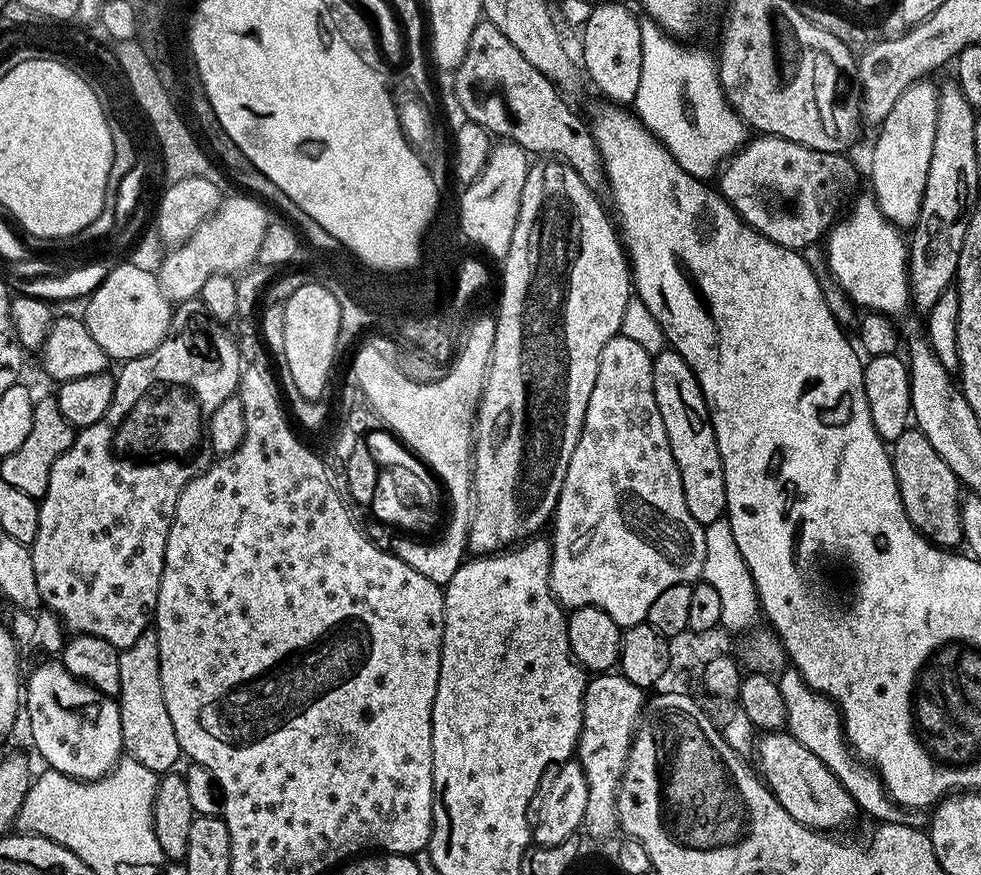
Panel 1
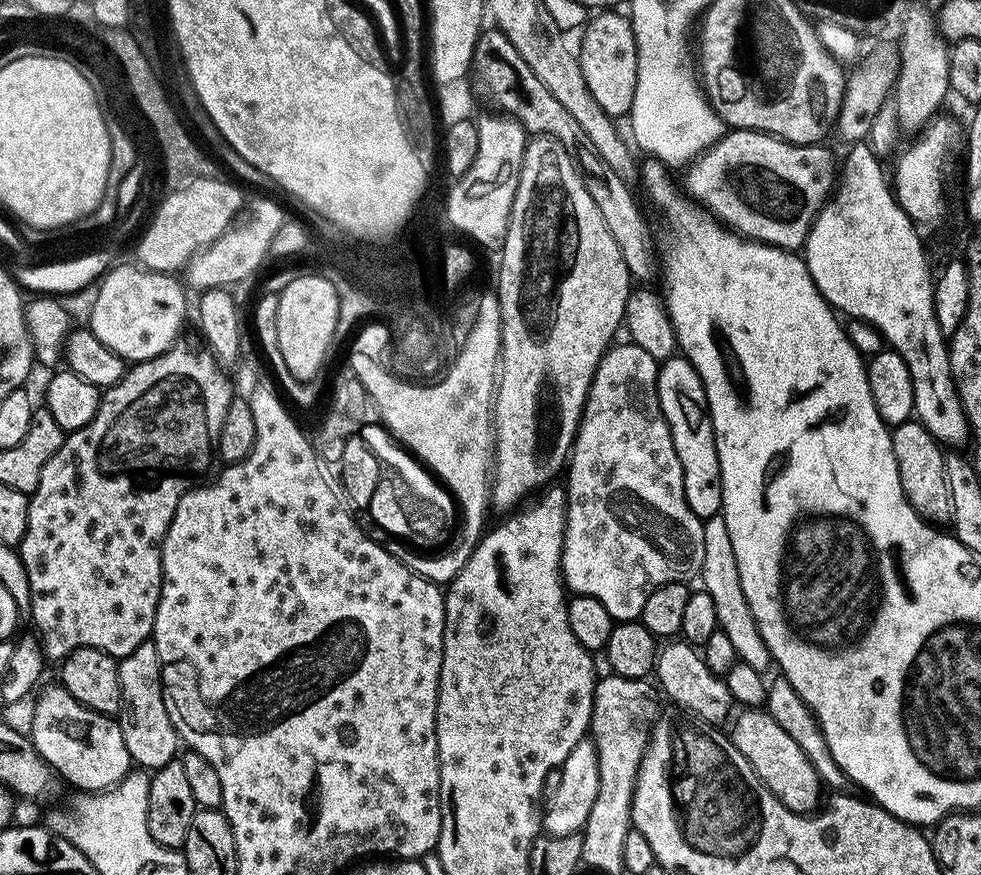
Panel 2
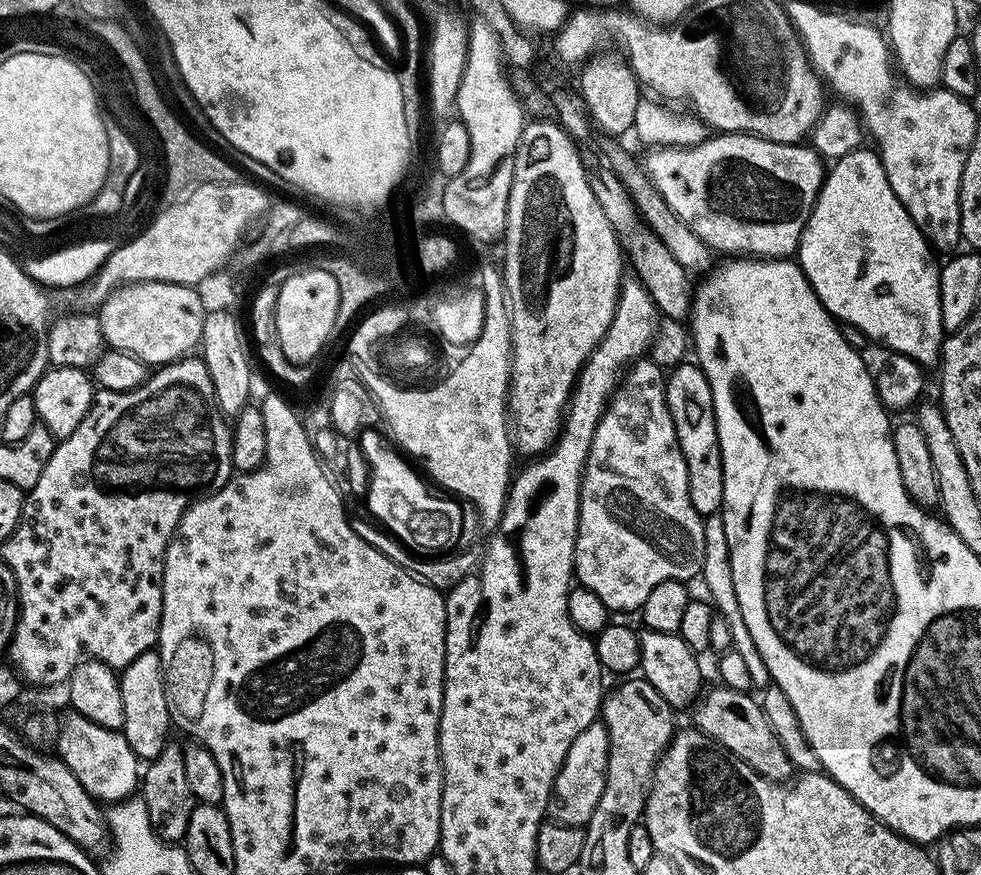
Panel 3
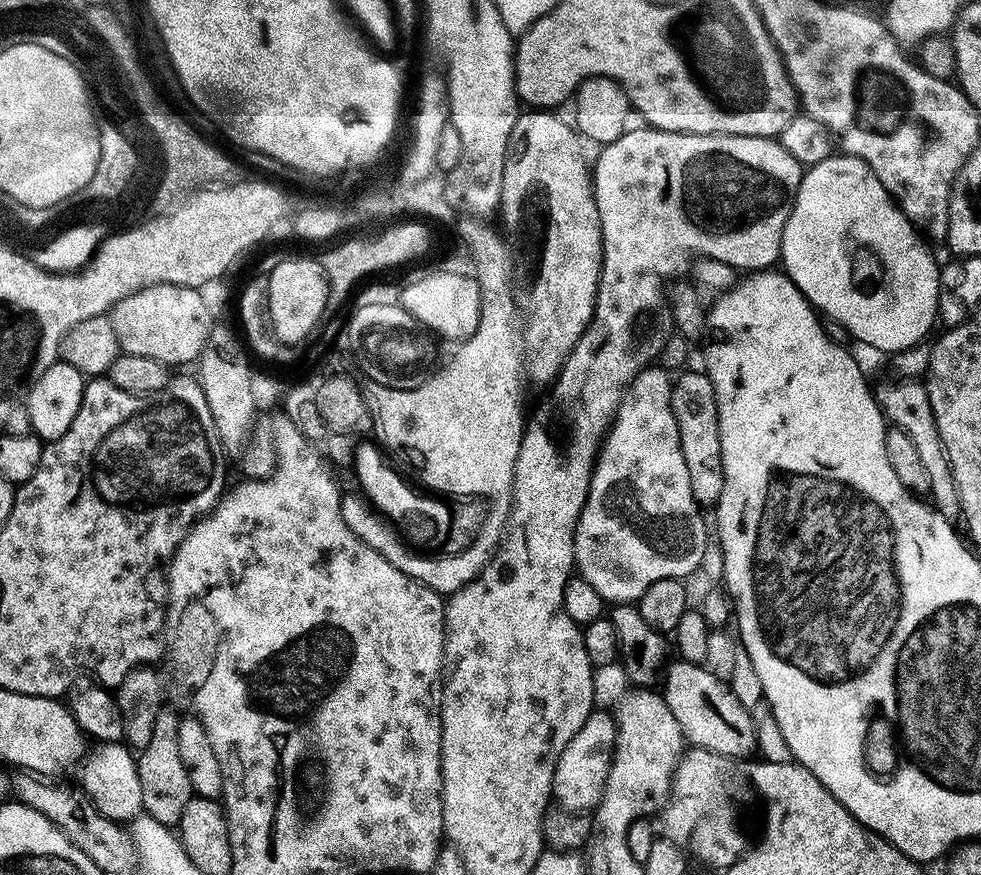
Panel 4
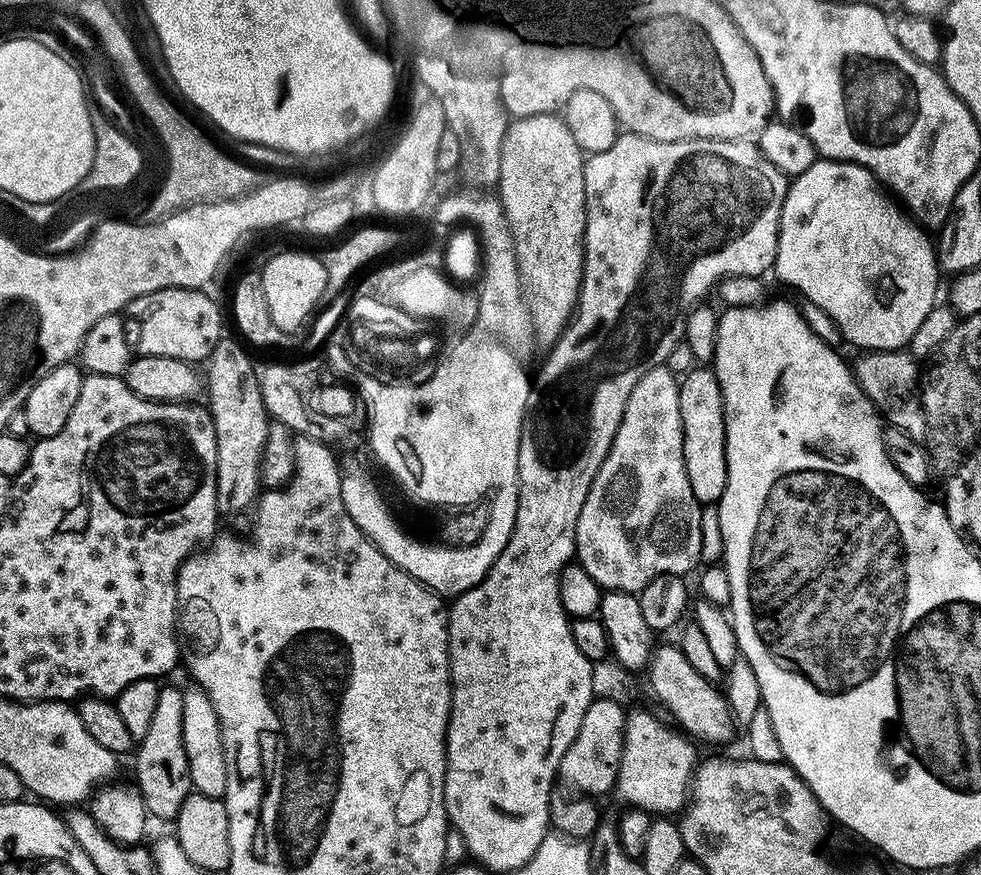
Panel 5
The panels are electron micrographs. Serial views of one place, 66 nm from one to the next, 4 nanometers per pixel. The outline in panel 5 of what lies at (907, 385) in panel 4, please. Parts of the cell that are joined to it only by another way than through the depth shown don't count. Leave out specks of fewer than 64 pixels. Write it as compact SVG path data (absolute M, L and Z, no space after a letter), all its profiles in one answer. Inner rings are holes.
M893 350L890 352L865 351L851 365L852 373L856 375L856 385L870 398L877 413L891 427L900 428L910 434L915 440L923 441L926 436L924 426L924 411L920 408L920 393L918 385L922 379L918 361L911 351Z

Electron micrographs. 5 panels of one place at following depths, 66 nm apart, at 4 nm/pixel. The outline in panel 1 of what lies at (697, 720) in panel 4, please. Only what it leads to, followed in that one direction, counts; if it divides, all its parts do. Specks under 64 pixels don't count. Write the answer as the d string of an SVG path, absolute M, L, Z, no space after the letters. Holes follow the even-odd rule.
M787 730L763 733L758 740L758 756L759 752L759 775L786 814L799 824L817 830L832 830L828 828L840 828L858 816L856 802L846 786L842 786L842 782L822 766L821 760L810 754L810 750L806 750L806 746L802 746L802 742L795 740Z

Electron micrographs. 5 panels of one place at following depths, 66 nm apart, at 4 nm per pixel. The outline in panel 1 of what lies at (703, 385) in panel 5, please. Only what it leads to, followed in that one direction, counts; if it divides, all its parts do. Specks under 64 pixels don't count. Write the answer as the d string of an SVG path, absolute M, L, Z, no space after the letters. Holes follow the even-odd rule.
M665 350L655 353L654 398L666 422L666 434L670 438L670 451L682 478L682 494L686 494L686 510L694 514L699 524L710 525L725 515L726 478L722 458L718 454L718 442L712 429L712 420L708 416L708 403L704 400L698 386L698 378L690 370L686 361L678 353Z

